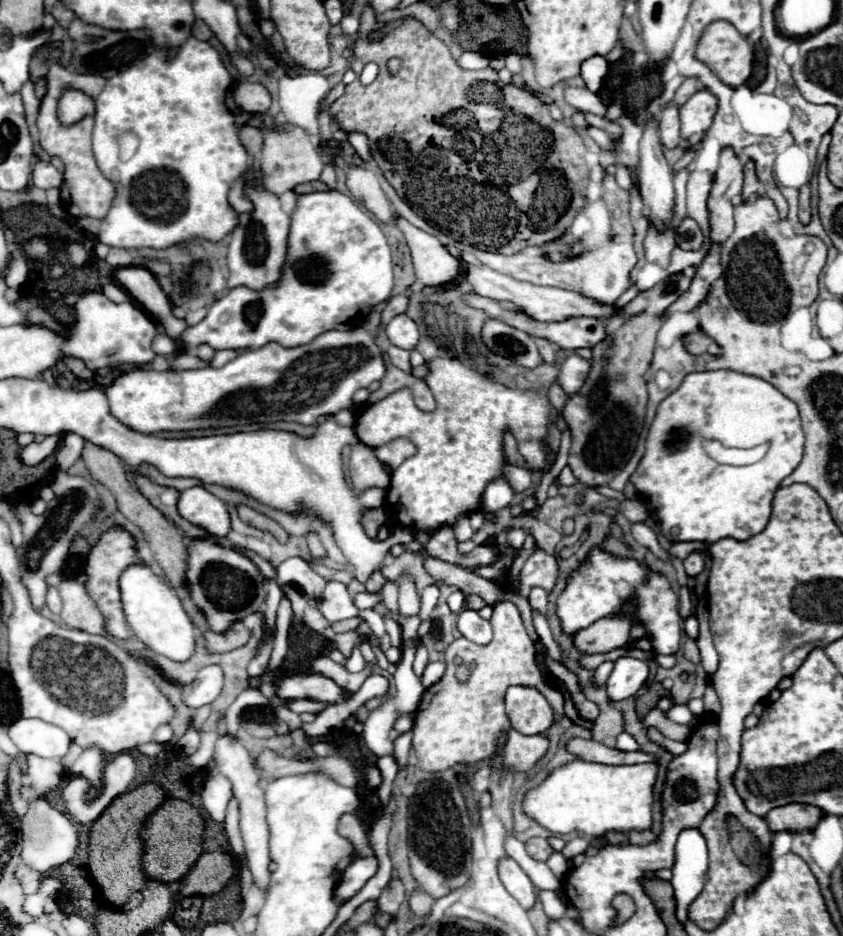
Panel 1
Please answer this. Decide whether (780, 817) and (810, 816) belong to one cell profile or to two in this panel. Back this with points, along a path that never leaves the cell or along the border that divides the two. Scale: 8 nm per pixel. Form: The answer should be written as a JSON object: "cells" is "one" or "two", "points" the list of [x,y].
{"cells":"one","points":[[795,814]]}

